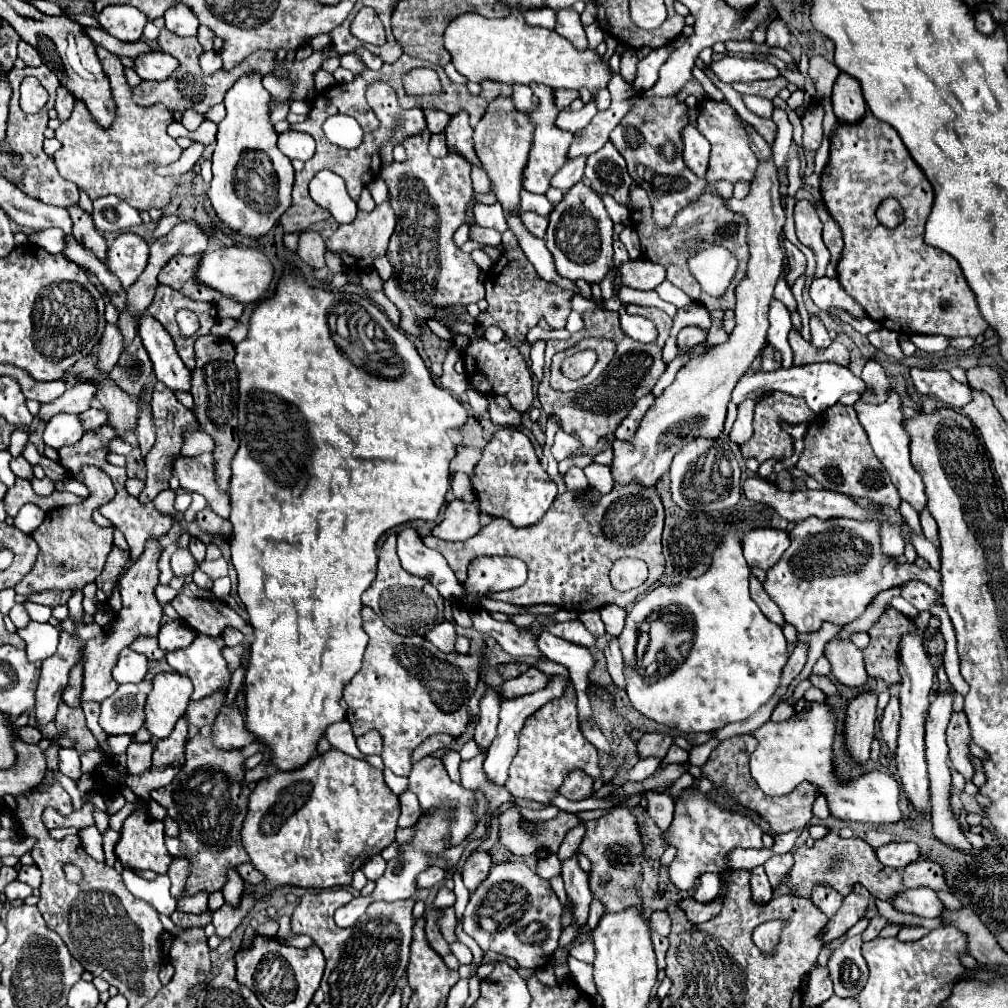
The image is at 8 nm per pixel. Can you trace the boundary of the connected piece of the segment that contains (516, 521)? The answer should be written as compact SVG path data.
M501 429L493 435L473 471L471 481L479 499L479 509L487 515L509 519L515 527L535 525L553 505L557 495L557 487L539 463L531 441L521 431L511 429Z

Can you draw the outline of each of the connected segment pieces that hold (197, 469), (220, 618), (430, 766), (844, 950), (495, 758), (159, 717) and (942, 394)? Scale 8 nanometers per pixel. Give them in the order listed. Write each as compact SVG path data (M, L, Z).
M203 453L199 457L175 457L175 465L171 475L179 479L183 489L195 491L207 499L207 505L223 519L229 517L229 497L219 493L213 479L213 457L211 453Z
M179 593L171 605L177 611L177 615L197 633L217 637L223 633L225 627L235 627L249 639L253 635L253 627L247 621L243 621L241 616L237 615L233 609L229 609L225 603L221 607L219 601L191 599Z
M425 757L419 763L413 765L413 771L409 775L409 791L413 791L421 803L421 811L429 813L431 809L435 809L439 805L441 799L451 799L455 801L455 809L457 809L457 819L451 825L451 843L459 845L473 829L475 829L475 817L471 813L473 807L473 795L471 791L465 791L460 783L452 781L441 761L435 757Z
M861 935L849 937L837 947L827 963L837 997L857 997L869 977L867 963L861 955Z
M553 675L551 681L547 681L547 685L545 685L539 693L525 695L523 701L509 699L509 701L503 701L503 703L501 703L499 733L497 733L495 741L489 745L489 753L487 753L487 759L485 759L485 773L487 773L489 783L493 783L493 785L497 785L497 787L503 787L503 785L505 785L505 781L507 781L507 771L509 771L509 765L511 765L511 759L513 759L515 753L517 753L519 731L523 729L525 721L527 721L533 713L537 713L537 709L541 709L547 701L553 701L555 697L563 697L567 685L569 685L569 679L567 679L567 677L563 677L563 675Z
M157 673L145 703L145 729L155 739L165 739L179 717L185 715L193 685L179 673Z
M911 369L911 379L921 395L939 399L947 407L963 407L971 401L969 385L957 383L947 371L937 369Z

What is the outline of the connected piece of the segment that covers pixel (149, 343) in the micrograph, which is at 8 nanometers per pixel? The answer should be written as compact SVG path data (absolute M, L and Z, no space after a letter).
M139 313L139 337L153 361L153 371L157 379L173 391L189 391L191 371L179 359L171 335L149 313Z

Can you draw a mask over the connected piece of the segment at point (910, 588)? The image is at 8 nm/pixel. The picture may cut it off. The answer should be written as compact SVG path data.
M905 581L901 585L901 597L915 605L919 611L927 611L927 607L937 599L935 591L921 581Z

